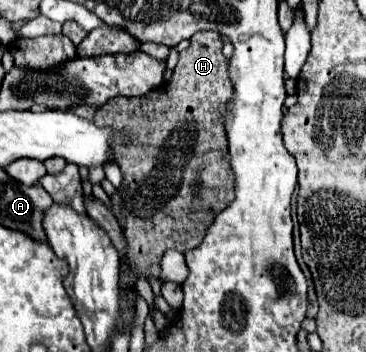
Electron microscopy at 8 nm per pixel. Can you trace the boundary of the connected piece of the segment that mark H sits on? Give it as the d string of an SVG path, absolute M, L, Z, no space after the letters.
M196 32L192 36L192 46L180 52L178 66L174 70L174 78L138 98L112 98L104 106L96 110L96 124L114 124L114 128L132 128L132 148L128 152L120 152L120 170L124 174L124 188L116 192L112 198L114 214L124 230L128 240L128 264L132 274L120 274L120 328L124 328L124 320L134 318L134 310L128 310L124 300L124 290L130 284L136 284L138 274L158 276L160 274L160 258L166 250L174 248L186 252L196 248L204 238L204 232L212 224L214 216L222 212L234 196L234 176L228 164L228 140L224 132L224 104L232 98L232 84L228 80L228 60L222 54L222 40L218 32Z

